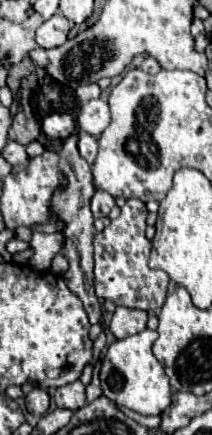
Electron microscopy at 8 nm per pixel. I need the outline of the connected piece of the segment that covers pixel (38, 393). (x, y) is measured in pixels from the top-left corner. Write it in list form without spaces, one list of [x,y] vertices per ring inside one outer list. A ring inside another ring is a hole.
[[[32,388],[28,394],[26,394],[26,408],[30,414],[46,414],[48,412],[48,406],[50,406],[50,396],[46,390],[42,388]]]

